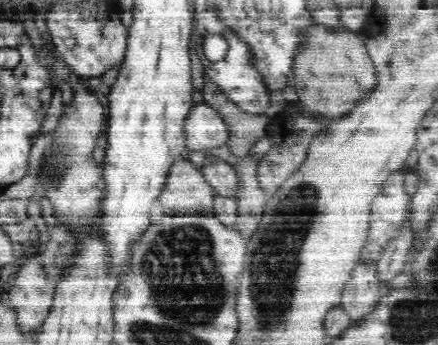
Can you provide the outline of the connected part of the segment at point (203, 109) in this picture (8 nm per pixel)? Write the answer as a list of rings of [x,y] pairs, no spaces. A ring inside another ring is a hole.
[[[194,103],[187,116],[184,130],[188,151],[211,150],[228,145],[232,138],[230,123],[210,103]]]

